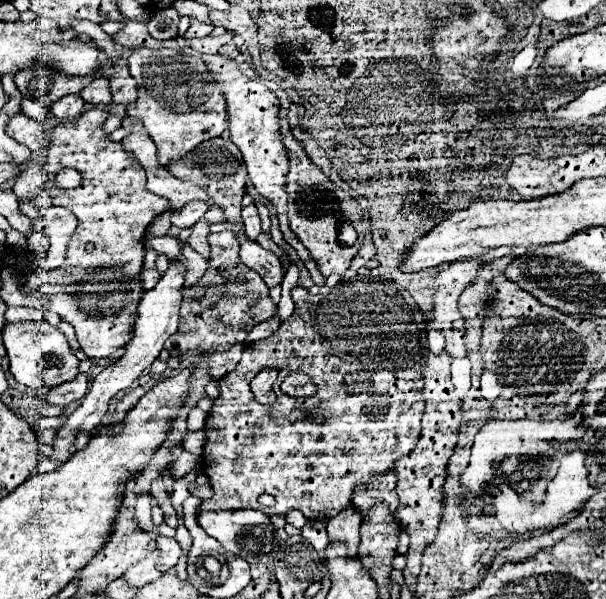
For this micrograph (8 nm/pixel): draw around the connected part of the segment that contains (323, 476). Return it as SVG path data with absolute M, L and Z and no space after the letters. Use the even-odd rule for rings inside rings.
M355 276L353 280L341 280L337 286L329 288L329 286L321 286L321 290L317 294L311 294L307 288L303 286L295 286L291 290L291 298L295 302L295 312L281 322L279 330L265 338L265 340L257 340L245 346L243 350L243 358L237 364L237 368L225 376L221 376L217 380L219 384L219 398L213 400L213 408L207 416L205 422L205 434L207 434L207 442L203 448L203 472L209 476L211 488L213 488L213 498L203 502L201 508L215 508L215 510L239 510L239 508L251 508L251 510L261 510L267 516L271 514L285 514L293 508L301 510L303 516L307 520L329 520L333 516L337 516L341 512L341 508L345 508L345 504L351 502L351 494L353 494L353 486L359 484L369 484L369 480L373 476L385 474L401 456L405 456L405 452L411 452L419 440L419 430L421 430L421 416L423 416L423 366L427 362L427 324L425 324L425 314L419 310L419 306L415 304L415 300L411 298L411 294L401 288L397 282L393 280L381 280L381 278L371 278L371 276ZM265 368L275 368L279 370L279 382L283 380L285 374L289 372L305 372L311 376L311 380L317 384L317 396L313 398L291 398L285 396L283 392L277 392L277 400L273 404L257 404L253 396L249 396L249 382ZM261 494L271 494L275 498L273 506L263 506L259 504L259 496Z

